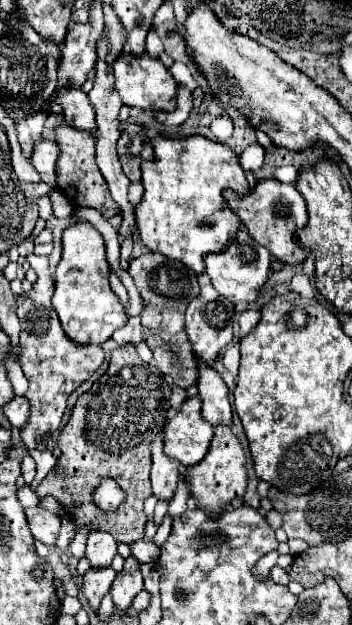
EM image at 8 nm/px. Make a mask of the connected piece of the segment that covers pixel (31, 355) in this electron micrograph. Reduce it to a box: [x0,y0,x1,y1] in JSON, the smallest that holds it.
[17,254,103,450]

